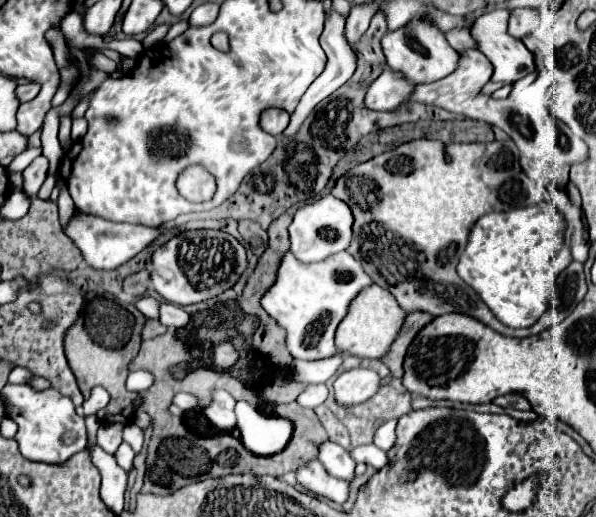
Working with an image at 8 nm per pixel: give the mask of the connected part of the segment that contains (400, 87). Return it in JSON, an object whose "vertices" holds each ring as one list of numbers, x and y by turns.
{"vertices":[[385,68,381,76,375,82,371,82,365,96,365,106,371,110,391,112,397,110,403,102,407,102,411,94,413,86,401,74]]}

